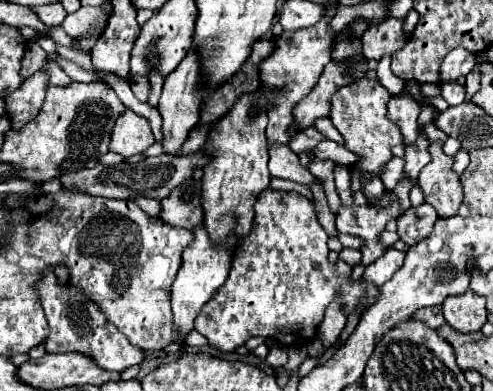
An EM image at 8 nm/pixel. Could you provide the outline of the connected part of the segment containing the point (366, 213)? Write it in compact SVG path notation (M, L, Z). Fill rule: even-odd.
M392 195L391 205L384 209L374 209L372 205L352 205L352 207L344 207L340 205L338 213L336 213L336 229L340 233L348 233L354 237L362 239L362 263L370 265L376 259L380 259L388 247L382 245L380 241L380 233L384 231L386 223L390 219L398 219L400 217L400 207L396 197Z

